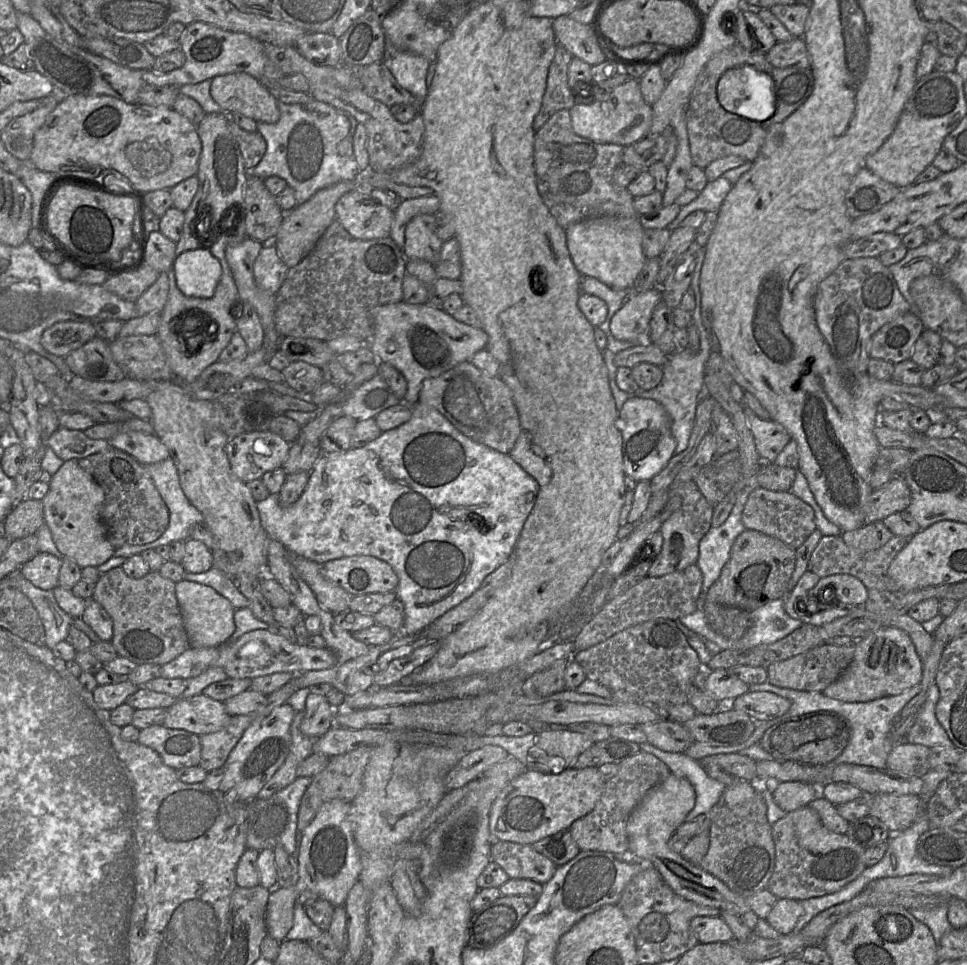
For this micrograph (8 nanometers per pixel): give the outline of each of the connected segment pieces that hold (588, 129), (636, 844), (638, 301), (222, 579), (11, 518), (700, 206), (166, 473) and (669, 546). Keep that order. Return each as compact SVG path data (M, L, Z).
M629 79L611 91L596 93L596 96L595 91L593 91L593 97L595 99L593 102L589 104L576 103L569 109L572 129L575 134L595 142L613 143L623 147L638 142L649 134L652 123L652 107L645 102L638 80Z
M671 773L664 782L649 791L631 813L627 823L629 850L649 860L671 889L684 899L718 908L722 913L729 912L741 916L751 911L745 898L731 891L720 879L687 861L669 847L670 838L693 809L695 800L696 795L692 784Z
M660 286L632 295L613 315L611 335L618 341L631 342L649 329L653 309L662 300Z
M214 566L202 573L185 572L183 578L183 580L210 586L228 599L235 609L250 606L250 601L234 585L231 578Z
M24 499L12 508L3 521L5 537L13 541L36 534L44 524L41 500Z
M723 177L708 181L704 189L699 192L698 196L693 201L681 207L679 214L667 228L672 231L679 227L682 220L696 210L718 212L722 202L732 187L733 184Z
M169 456L167 459L152 463L152 464L142 464L146 471L151 475L153 482L161 495L163 501L167 505L169 509L170 519L169 525L165 532L156 540L140 545L128 545L123 546L121 548L114 550L114 556L129 558L135 554L140 554L141 552L148 550L148 549L155 549L161 545L169 545L173 541L177 540L187 540L189 537L190 529L193 525L204 523L204 517L200 513L200 511L190 503L188 498L185 496L179 481L179 475L177 468L175 466L174 461Z
M693 480L681 483L673 481L670 485L670 498L674 496L682 498L682 505L660 527L659 531L663 537L662 549L652 561L647 577L660 577L676 571L683 572L689 565L696 564L699 543L711 528L714 506L706 500Z

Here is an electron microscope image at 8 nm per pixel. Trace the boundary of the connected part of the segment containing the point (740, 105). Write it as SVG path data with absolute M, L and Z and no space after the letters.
M750 65L728 69L717 84L717 99L733 114L766 120L775 111L773 78Z

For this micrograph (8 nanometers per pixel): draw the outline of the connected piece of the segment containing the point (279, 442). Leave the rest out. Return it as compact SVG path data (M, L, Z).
M266 429L230 438L225 450L233 474L247 483L282 467L290 448L291 443Z

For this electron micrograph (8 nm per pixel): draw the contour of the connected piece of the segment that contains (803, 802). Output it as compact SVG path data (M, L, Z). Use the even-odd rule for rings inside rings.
M793 781L793 782L780 782L778 785L773 785L772 796L775 803L786 813L794 811L798 808L808 805L814 799L819 796L818 786L824 785L813 785L809 783Z

